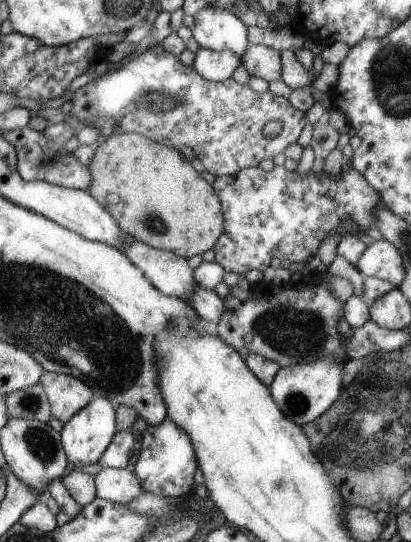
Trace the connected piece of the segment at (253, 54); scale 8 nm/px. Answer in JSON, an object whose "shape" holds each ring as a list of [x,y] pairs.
{"shape":[[[250,45],[247,52],[244,53],[242,64],[249,75],[261,77],[269,83],[277,81],[281,77],[282,61],[280,53],[266,45]]]}

